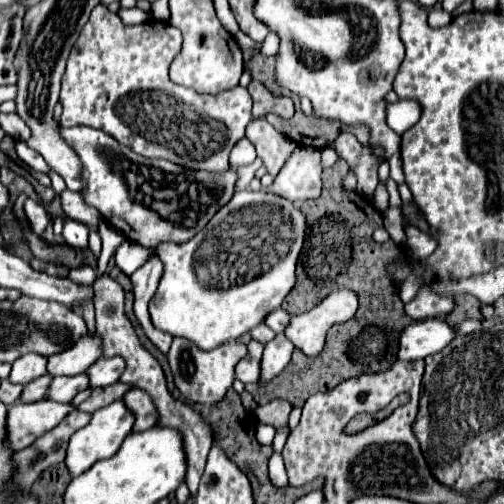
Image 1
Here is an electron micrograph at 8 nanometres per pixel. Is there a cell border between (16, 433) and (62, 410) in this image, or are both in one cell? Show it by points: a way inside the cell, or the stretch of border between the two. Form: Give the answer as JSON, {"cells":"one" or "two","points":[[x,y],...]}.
{"cells":"one","points":[[40,420]]}

